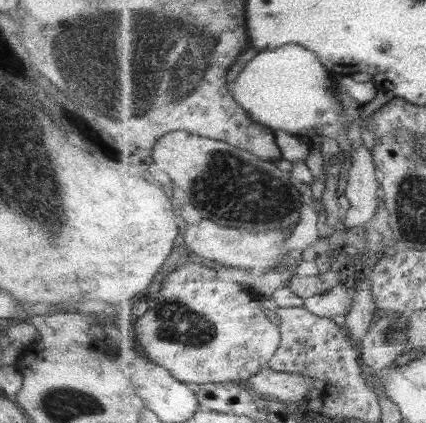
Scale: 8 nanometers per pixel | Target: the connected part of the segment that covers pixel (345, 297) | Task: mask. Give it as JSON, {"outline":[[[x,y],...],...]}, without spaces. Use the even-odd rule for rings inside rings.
{"outline":[[[341,284],[333,286],[324,294],[305,299],[305,307],[312,314],[330,319],[334,318],[334,316],[340,316],[340,314],[347,316],[354,305],[354,290],[352,290],[352,287],[346,288]]]}

